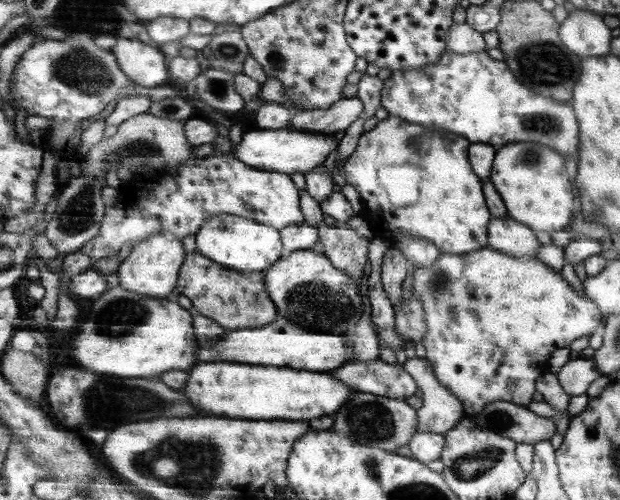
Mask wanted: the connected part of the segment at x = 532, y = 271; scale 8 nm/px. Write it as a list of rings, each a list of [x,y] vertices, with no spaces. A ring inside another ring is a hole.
[[[484,247],[481,250],[468,252],[465,254],[440,254],[430,265],[430,267],[415,268],[412,273],[413,279],[413,295],[417,295],[417,299],[424,303],[425,308],[425,326],[426,333],[422,338],[421,343],[426,348],[425,358],[433,367],[433,375],[437,380],[448,388],[450,393],[453,393],[461,402],[464,413],[467,415],[474,415],[481,412],[489,403],[503,401],[518,404],[519,406],[528,406],[533,401],[532,395],[536,393],[536,383],[538,375],[536,373],[536,365],[542,365],[550,359],[550,353],[562,347],[569,347],[569,345],[576,341],[579,337],[592,335],[598,325],[604,320],[602,311],[593,300],[590,300],[585,292],[579,293],[571,285],[568,285],[562,275],[554,272],[548,264],[542,263],[534,257],[514,257],[513,255],[506,255],[505,252],[496,251],[489,247]]]

